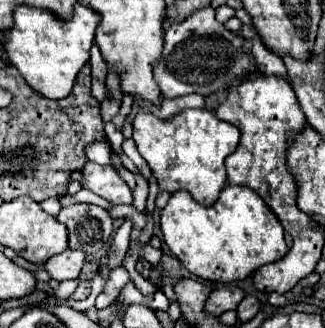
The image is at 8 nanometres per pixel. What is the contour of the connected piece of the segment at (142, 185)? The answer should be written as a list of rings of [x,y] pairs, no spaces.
[[[136,173],[136,189],[134,189],[134,207],[140,211],[140,213],[146,213],[146,199],[148,199],[148,181]]]

